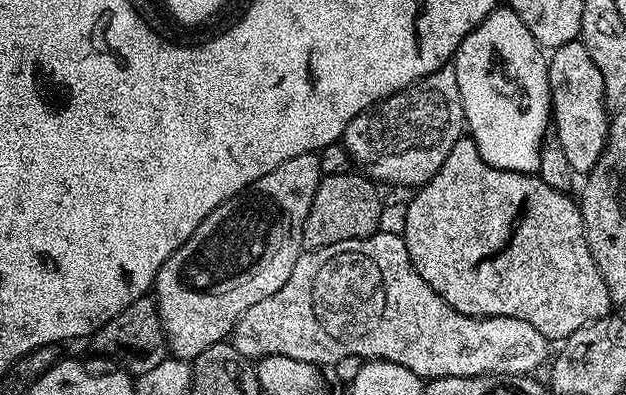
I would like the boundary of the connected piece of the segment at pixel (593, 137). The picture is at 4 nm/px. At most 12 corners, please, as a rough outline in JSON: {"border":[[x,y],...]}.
{"border":[[579,41],[547,59],[551,123],[575,173],[609,141],[605,78]]}

